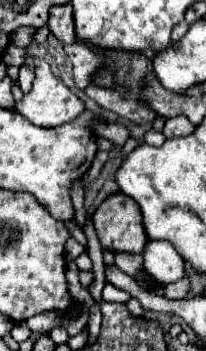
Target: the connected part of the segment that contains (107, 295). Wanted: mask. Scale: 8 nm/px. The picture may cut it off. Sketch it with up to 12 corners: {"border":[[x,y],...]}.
{"border":[[106,282],[102,291],[105,301],[127,303],[129,293]]}

